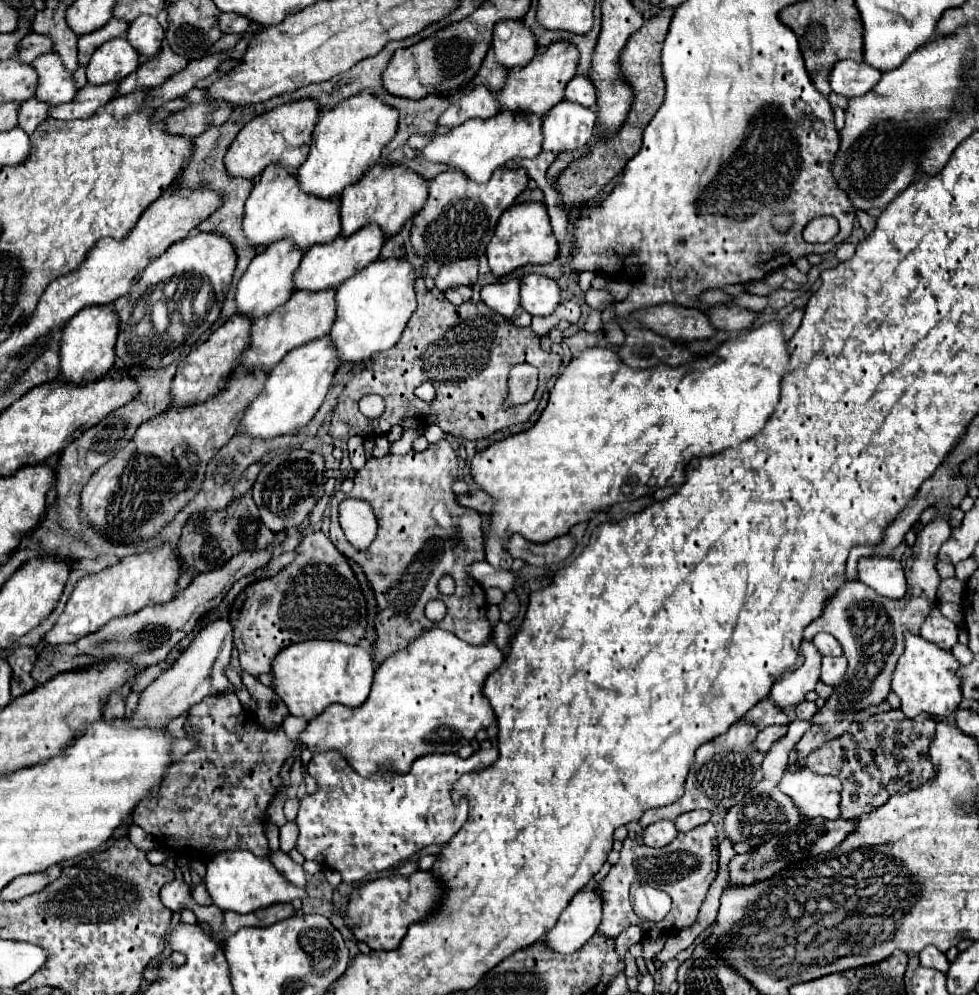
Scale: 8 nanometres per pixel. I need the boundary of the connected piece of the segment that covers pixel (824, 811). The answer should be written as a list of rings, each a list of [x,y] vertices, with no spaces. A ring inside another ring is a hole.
[[[786,771],[780,781],[780,791],[798,803],[804,817],[840,817],[842,783],[834,775],[818,775],[812,771],[798,771],[790,775],[790,771]]]

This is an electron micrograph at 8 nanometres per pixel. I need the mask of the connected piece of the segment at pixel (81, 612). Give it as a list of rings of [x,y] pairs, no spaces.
[[[164,543],[154,551],[128,555],[112,567],[106,567],[94,575],[86,575],[76,583],[64,613],[58,617],[52,631],[48,631],[42,641],[48,645],[74,643],[80,637],[98,631],[98,627],[106,625],[110,619],[118,615],[130,615],[154,603],[168,603],[170,597],[176,595],[180,573],[182,571],[178,551]]]

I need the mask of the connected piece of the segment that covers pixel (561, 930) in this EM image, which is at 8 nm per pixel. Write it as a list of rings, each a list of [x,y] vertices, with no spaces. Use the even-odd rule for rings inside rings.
[[[582,889],[572,897],[570,905],[560,915],[556,927],[548,931],[546,943],[562,955],[574,953],[596,933],[600,921],[602,921],[600,895],[594,889],[590,891]]]

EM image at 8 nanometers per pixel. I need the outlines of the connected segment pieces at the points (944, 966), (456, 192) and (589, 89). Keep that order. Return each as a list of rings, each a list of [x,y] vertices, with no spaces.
[[[924,947],[920,951],[920,963],[922,967],[932,967],[932,969],[938,969],[942,973],[948,971],[948,959],[942,951],[938,951],[936,947]]]
[[[498,167],[488,183],[472,183],[464,171],[448,169],[430,181],[426,205],[416,213],[410,243],[424,259],[438,259],[440,263],[482,257],[490,243],[500,215],[516,201],[528,187],[528,173],[524,167]]]
[[[576,75],[568,85],[566,85],[566,99],[576,101],[584,107],[594,107],[596,103],[596,89],[592,81],[586,75]]]

